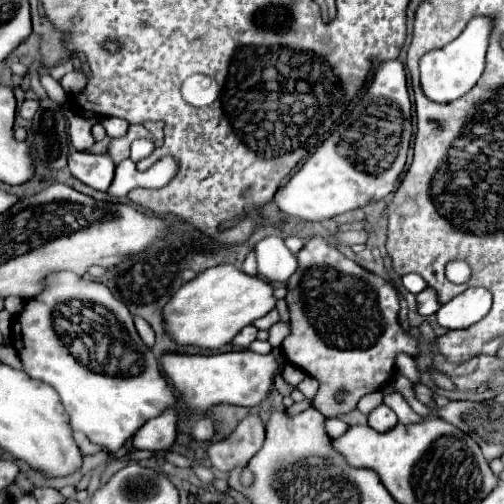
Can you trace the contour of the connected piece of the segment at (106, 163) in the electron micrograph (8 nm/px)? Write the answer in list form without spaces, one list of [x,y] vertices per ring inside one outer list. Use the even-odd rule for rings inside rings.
[[[73,152],[69,154],[69,170],[83,184],[107,192],[115,176],[115,162],[107,152],[105,154]]]

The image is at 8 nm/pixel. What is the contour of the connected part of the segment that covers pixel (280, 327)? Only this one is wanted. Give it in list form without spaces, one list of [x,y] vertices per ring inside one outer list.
[[[277,322],[277,324],[273,324],[273,326],[269,328],[269,344],[271,344],[273,348],[277,348],[277,346],[283,342],[283,338],[289,336],[289,330],[291,330],[289,322]]]

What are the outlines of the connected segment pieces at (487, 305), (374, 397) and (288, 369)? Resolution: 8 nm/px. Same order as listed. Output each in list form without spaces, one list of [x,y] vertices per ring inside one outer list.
[[[467,288],[447,304],[443,304],[437,312],[437,322],[443,328],[457,330],[469,328],[479,322],[491,310],[491,294],[485,288]]]
[[[377,391],[363,396],[357,404],[357,409],[368,416],[371,411],[383,403],[383,394],[380,393],[382,392]]]
[[[291,363],[285,364],[281,375],[283,379],[293,387],[296,387],[306,377],[303,370]]]

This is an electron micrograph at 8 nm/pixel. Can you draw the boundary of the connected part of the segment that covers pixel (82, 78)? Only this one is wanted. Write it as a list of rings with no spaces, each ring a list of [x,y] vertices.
[[[73,71],[61,79],[61,86],[67,94],[75,94],[81,92],[86,86],[86,76],[81,71]]]

